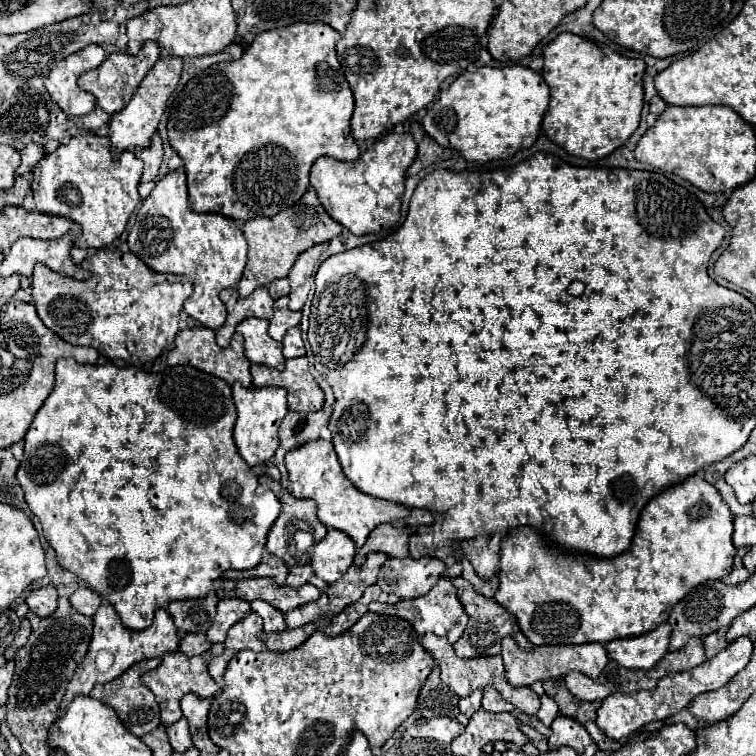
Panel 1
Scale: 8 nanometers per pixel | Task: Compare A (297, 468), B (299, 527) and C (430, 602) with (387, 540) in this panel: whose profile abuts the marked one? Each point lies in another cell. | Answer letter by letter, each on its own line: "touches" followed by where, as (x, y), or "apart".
A: touches (371, 531)
B: apart
C: apart

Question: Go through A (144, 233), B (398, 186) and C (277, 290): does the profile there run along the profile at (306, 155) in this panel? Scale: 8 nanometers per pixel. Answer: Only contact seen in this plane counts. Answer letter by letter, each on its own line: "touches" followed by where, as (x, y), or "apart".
A: touches (203, 212)
B: touches (332, 157)
C: apart

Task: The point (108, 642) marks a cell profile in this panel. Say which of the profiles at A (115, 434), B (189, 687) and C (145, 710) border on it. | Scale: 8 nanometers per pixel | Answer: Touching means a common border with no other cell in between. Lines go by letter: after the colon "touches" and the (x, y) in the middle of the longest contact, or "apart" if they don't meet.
A: touches (127, 627)
B: touches (168, 652)
C: touches (124, 672)

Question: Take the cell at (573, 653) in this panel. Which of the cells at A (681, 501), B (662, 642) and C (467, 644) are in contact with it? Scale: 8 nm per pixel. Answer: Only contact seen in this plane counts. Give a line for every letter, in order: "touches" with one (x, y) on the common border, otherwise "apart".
A: touches (567, 644)
B: touches (605, 651)
C: touches (516, 643)

